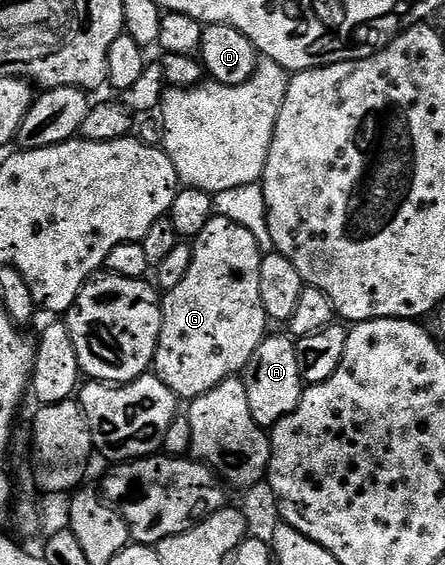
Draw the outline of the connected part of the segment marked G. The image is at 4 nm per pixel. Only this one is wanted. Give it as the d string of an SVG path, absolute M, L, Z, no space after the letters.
M214 214L213 219L203 225L203 233L192 240L191 246L193 256L187 277L183 277L175 289L164 292L161 299L161 332L152 365L152 370L163 381L163 385L175 392L181 401L197 399L215 389L215 385L224 379L240 376L267 334L267 316L259 297L262 254L255 237L243 225Z

